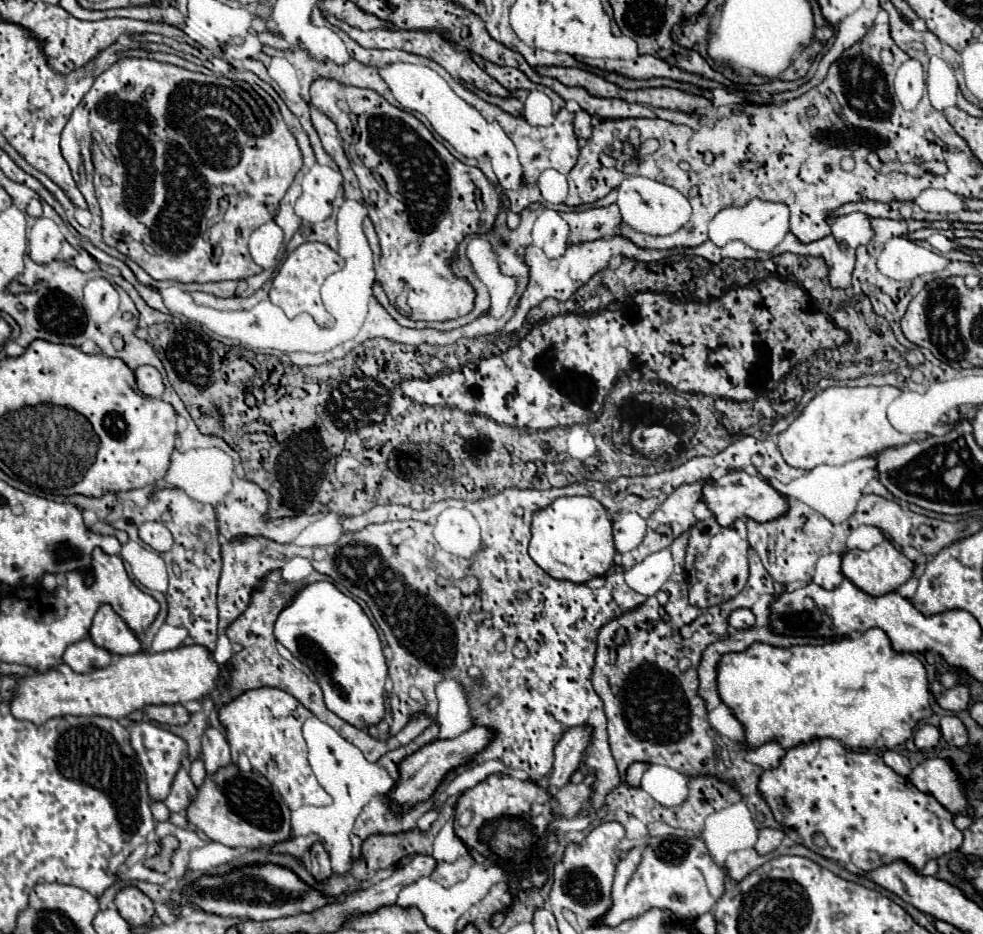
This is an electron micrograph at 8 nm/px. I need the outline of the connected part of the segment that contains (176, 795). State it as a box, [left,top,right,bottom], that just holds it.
[164,767,196,811]

